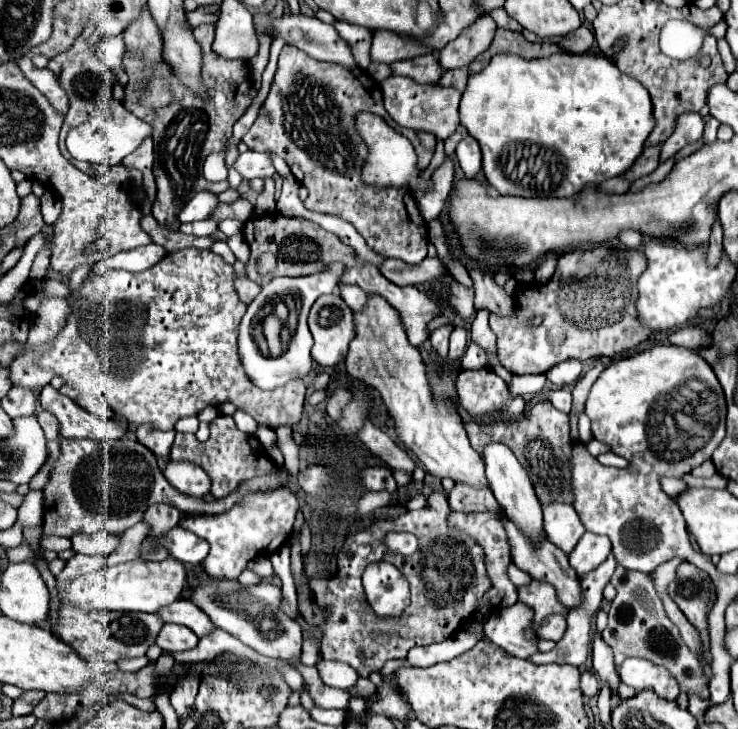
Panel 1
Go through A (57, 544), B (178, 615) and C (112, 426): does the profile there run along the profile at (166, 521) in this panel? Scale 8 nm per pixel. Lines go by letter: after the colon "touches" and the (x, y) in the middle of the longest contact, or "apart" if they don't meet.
A: apart
B: apart
C: apart

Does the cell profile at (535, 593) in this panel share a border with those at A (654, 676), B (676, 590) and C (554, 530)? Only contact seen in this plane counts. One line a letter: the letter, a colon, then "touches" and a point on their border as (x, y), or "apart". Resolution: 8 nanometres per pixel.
A: apart
B: apart
C: apart

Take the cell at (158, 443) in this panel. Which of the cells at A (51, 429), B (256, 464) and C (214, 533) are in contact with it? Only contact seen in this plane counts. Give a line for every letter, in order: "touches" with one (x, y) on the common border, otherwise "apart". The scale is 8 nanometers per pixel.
A: apart
B: touches (171, 444)
C: apart

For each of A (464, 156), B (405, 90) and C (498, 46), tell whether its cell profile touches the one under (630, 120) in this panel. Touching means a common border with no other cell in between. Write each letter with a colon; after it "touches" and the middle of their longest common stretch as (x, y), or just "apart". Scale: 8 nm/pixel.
A: touches (479, 148)
B: touches (458, 109)
C: touches (526, 58)

